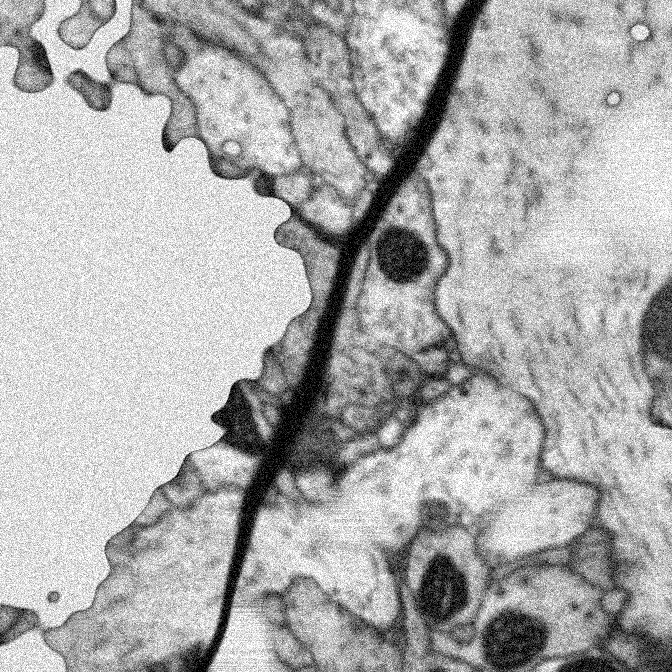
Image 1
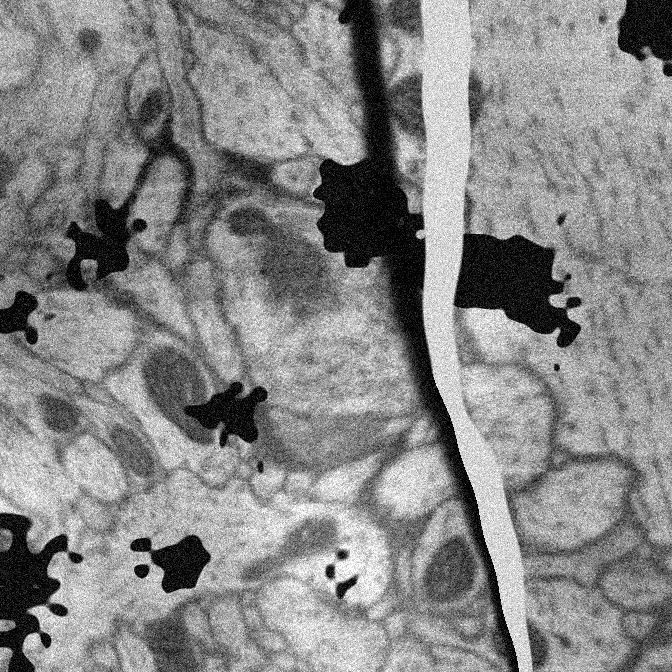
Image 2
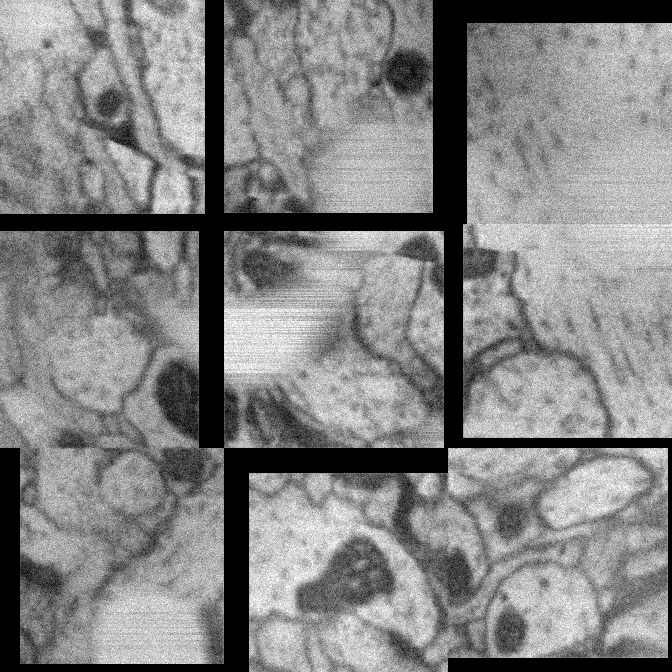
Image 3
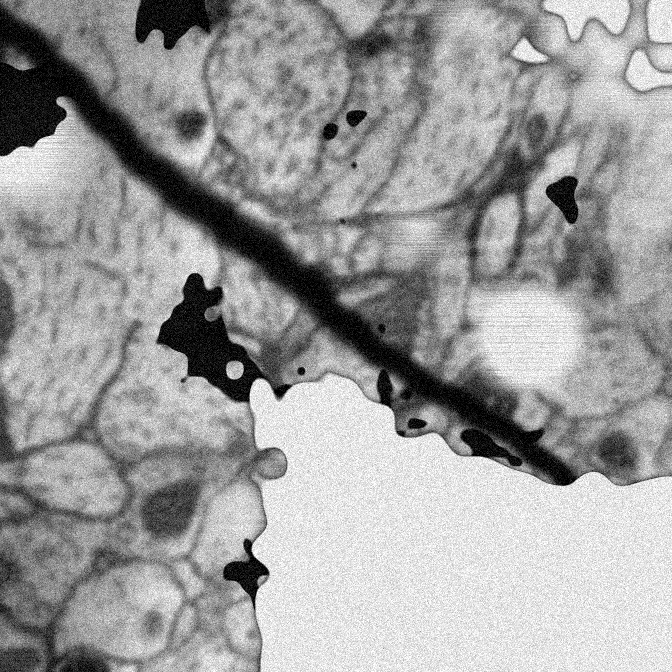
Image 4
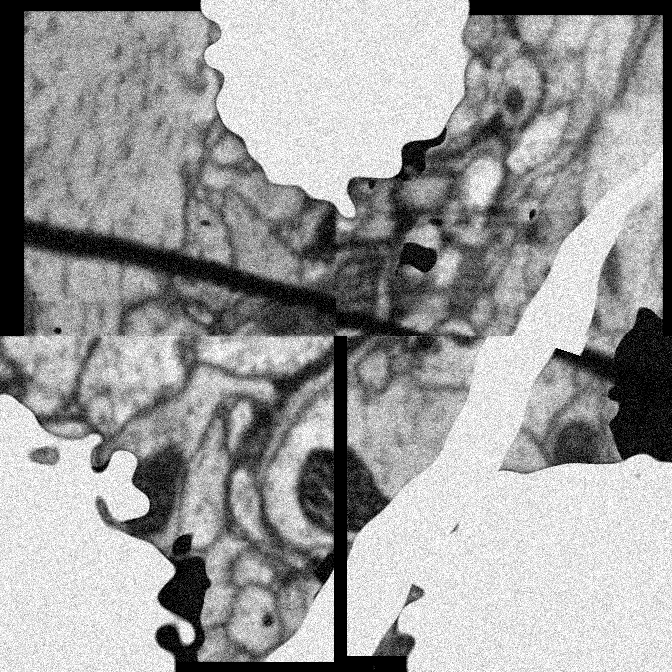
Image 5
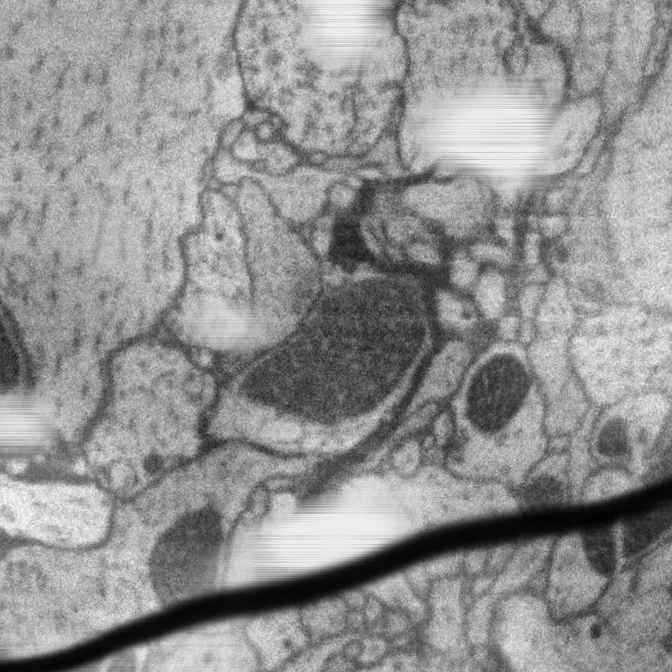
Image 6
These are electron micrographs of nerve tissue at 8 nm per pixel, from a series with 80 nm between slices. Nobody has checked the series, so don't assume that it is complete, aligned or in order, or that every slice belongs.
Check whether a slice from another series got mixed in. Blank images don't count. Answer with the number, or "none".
none

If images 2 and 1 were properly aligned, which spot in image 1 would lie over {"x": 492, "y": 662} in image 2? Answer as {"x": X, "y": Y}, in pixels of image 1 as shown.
{"x": 483, "y": 667}

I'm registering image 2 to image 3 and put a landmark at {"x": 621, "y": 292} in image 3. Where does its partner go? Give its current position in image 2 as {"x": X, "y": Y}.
{"x": 607, "y": 303}

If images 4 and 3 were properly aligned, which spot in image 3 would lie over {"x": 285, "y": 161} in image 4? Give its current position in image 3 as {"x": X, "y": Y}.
{"x": 323, "y": 106}

